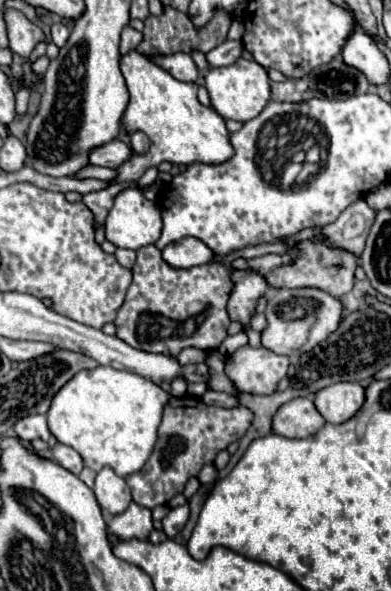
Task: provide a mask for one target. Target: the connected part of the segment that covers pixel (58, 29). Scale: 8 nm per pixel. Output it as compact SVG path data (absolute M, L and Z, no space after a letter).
M62 22L52 24L52 42L54 42L58 48L62 48L62 46L66 44L68 36L70 36L70 28L68 28L66 24L62 24Z

